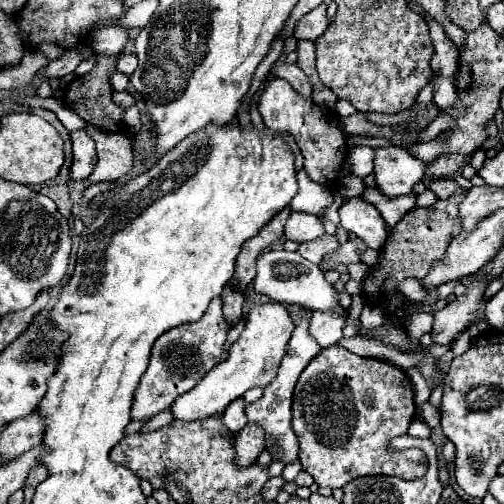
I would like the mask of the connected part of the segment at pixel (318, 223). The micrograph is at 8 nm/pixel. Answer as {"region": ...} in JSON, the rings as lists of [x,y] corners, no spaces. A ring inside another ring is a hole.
{"region":[[[291,212],[287,224],[285,224],[285,238],[293,242],[309,242],[325,234],[323,220],[313,214],[303,212]]]}

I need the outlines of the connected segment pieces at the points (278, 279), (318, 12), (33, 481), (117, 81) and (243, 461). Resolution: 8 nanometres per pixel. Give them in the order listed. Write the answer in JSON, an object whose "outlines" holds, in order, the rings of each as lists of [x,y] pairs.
{"outlines":[[[[269,250],[263,252],[257,258],[257,276],[253,280],[253,290],[257,294],[267,296],[273,302],[285,302],[285,304],[297,304],[307,310],[321,310],[321,312],[335,312],[343,314],[345,322],[349,320],[349,312],[339,302],[339,292],[331,282],[325,280],[325,274],[319,270],[319,266],[311,264],[297,252],[285,252],[285,250]]],[[[325,4],[317,6],[315,10],[307,12],[301,20],[295,24],[295,38],[297,40],[317,40],[329,26],[329,20],[325,16]]],[[[39,464],[37,468],[33,468],[33,470],[29,472],[29,476],[27,476],[27,482],[25,482],[25,484],[29,484],[29,486],[33,486],[33,488],[35,488],[35,486],[37,486],[39,482],[43,482],[47,476],[49,476],[47,468]]],[[[113,66],[113,70],[111,70],[111,86],[113,86],[113,90],[117,90],[117,92],[125,90],[127,84],[129,84],[129,76],[117,72],[117,68]]],[[[247,424],[237,436],[235,436],[235,452],[237,452],[237,466],[247,468],[251,466],[257,456],[265,450],[265,436],[257,424]]]]}

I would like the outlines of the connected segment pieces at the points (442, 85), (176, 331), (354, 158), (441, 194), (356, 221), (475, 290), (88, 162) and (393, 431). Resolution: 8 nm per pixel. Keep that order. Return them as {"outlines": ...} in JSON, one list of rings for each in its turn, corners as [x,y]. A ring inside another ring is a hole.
{"outlines":[[[[435,76],[433,78],[433,84],[435,84],[435,104],[439,108],[447,108],[447,106],[453,106],[455,100],[457,100],[457,94],[455,94],[455,86],[449,78],[445,76]]],[[[213,298],[201,320],[181,324],[179,328],[171,328],[169,332],[161,334],[161,338],[153,344],[149,368],[141,376],[135,390],[131,420],[149,420],[157,412],[169,408],[177,396],[195,388],[197,382],[219,362],[227,332],[229,326],[221,314],[221,298]],[[181,352],[187,352],[187,356]]],[[[355,146],[349,152],[349,162],[351,162],[351,174],[355,176],[369,176],[373,172],[373,158],[375,158],[375,148],[369,146]]],[[[441,178],[441,180],[435,180],[435,182],[431,184],[431,190],[433,190],[433,192],[437,194],[437,198],[441,198],[441,200],[453,196],[459,188],[461,188],[461,186],[459,186],[453,178]]],[[[349,198],[339,208],[341,226],[347,232],[353,232],[369,248],[379,250],[387,240],[387,226],[377,208],[363,198]]],[[[477,278],[467,286],[467,292],[463,296],[457,296],[455,302],[449,302],[443,310],[439,310],[435,314],[435,324],[431,330],[433,340],[439,344],[449,344],[459,334],[463,334],[479,318],[485,290],[487,280]]],[[[75,130],[71,132],[73,140],[73,166],[71,166],[71,180],[85,180],[95,164],[97,164],[97,154],[95,154],[95,142],[85,130]]],[[[329,346],[321,350],[303,370],[297,380],[293,392],[293,430],[299,440],[299,460],[303,470],[309,472],[319,486],[341,488],[347,482],[369,476],[369,474],[385,474],[385,476],[399,476],[405,480],[419,478],[427,472],[427,456],[417,448],[391,452],[389,442],[395,436],[407,434],[409,424],[415,416],[415,402],[411,394],[411,380],[409,376],[393,364],[375,358],[361,358],[349,352],[343,346]]]]}

